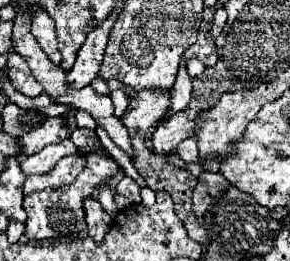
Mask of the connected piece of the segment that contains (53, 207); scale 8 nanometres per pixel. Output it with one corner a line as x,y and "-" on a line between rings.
90,151
86,153
86,165
84,165
84,171
76,177
76,181
72,181
70,185
64,185
60,189
44,189
44,191
34,191
30,195
24,197
24,211
28,213
28,219
26,219
26,239
28,241
40,241
40,239
72,239
76,237
80,231
86,229
86,215
84,215
84,201
86,197
92,197
98,187
106,181
106,179
112,179
116,173
120,171
120,165
106,153
106,151

